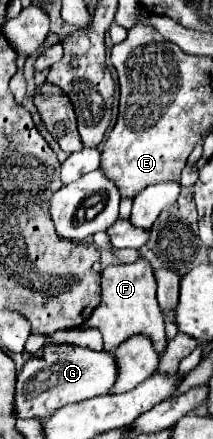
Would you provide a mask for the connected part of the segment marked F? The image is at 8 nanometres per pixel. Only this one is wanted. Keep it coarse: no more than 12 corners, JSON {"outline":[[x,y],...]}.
{"outline":[[148,260],[108,266],[88,324],[108,352],[144,334],[166,350]]}

